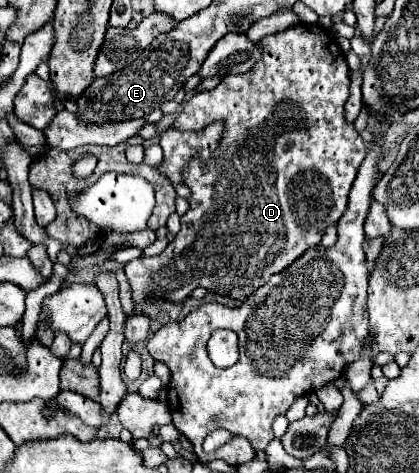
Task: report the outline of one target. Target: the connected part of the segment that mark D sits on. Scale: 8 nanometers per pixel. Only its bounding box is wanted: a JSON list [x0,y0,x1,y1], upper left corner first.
[123,23,365,305]

